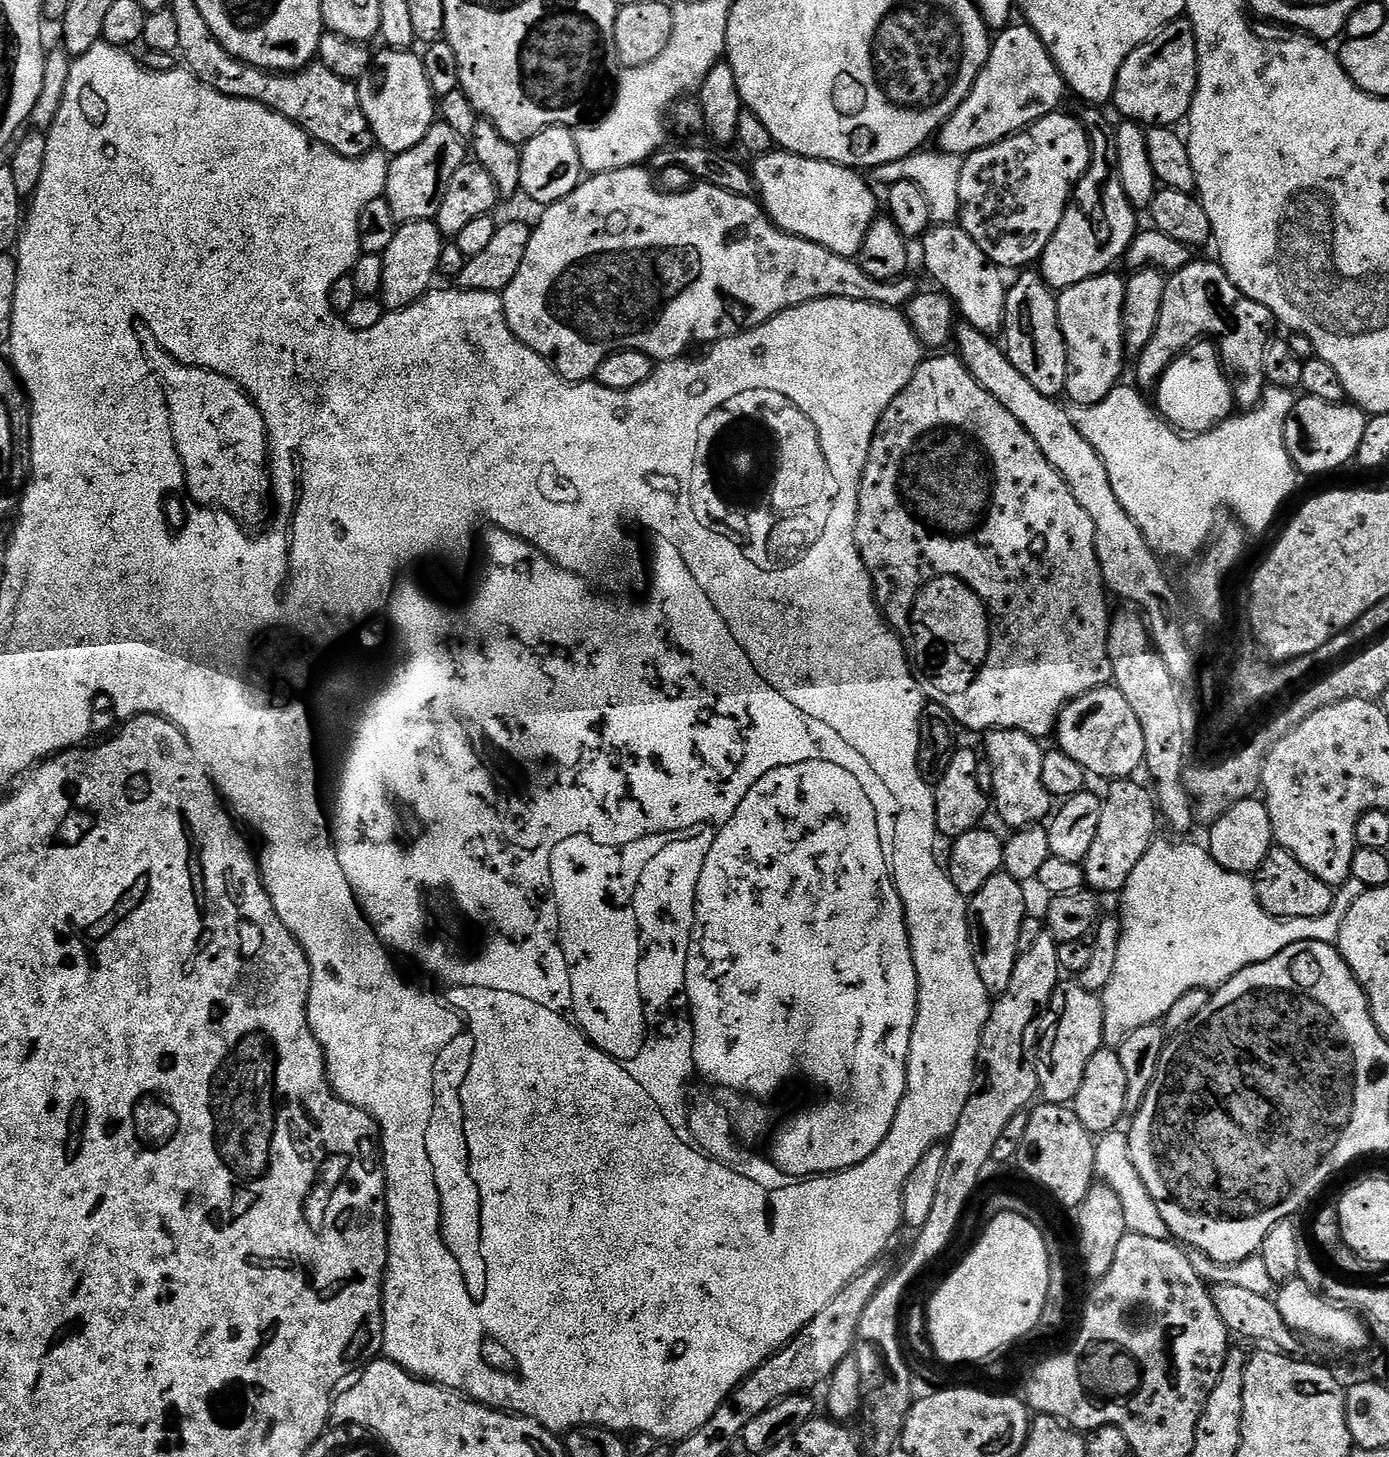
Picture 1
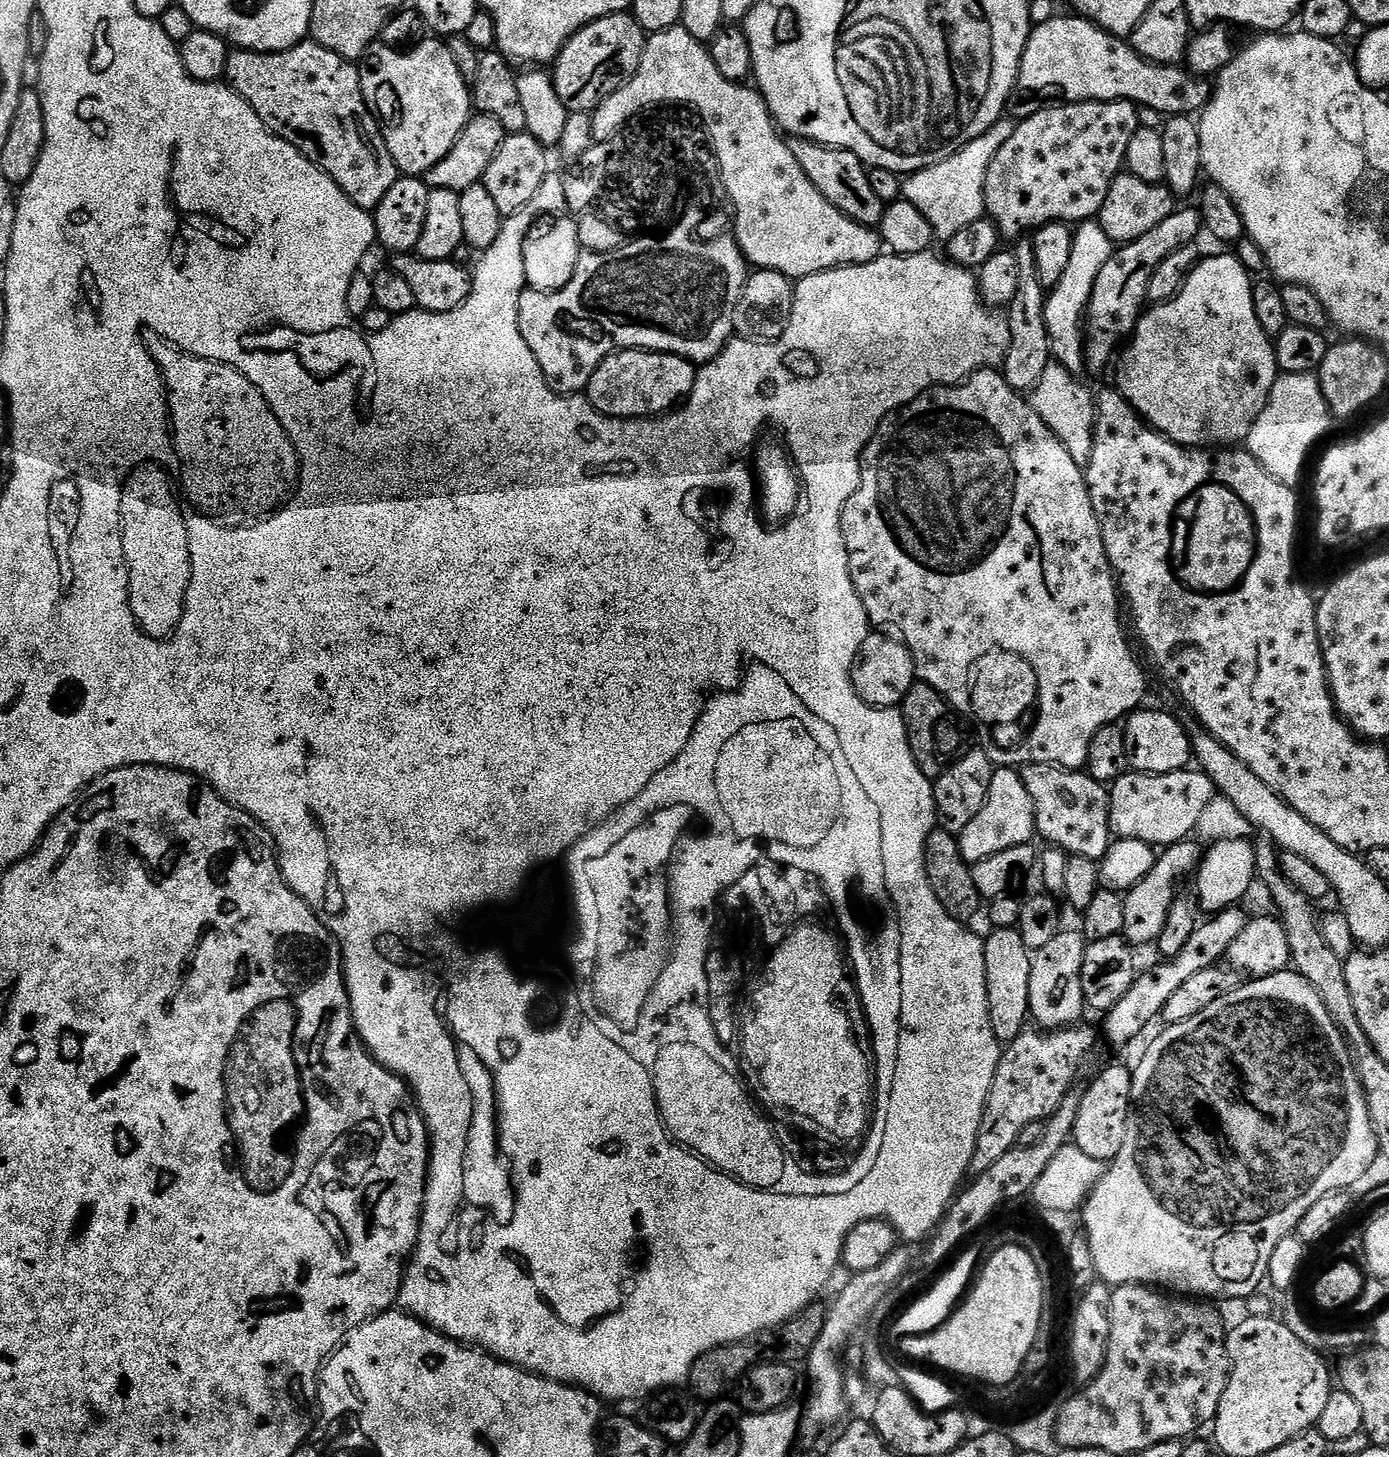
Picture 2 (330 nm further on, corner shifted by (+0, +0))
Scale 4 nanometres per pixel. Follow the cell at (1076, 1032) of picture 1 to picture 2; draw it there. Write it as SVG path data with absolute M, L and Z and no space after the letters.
M1062 930L1049 944L1042 946L1042 950L1032 953L1028 1010L1031 1019L1037 1020L1035 1023L1041 1029L1055 1030L1075 1025L1079 1021L1076 1019L1086 1012L1082 994L1082 978L1080 977L1085 947L1083 931Z

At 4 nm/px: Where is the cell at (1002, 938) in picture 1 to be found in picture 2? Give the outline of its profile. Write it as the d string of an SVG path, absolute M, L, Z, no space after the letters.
M1019 927L992 928L989 936L983 937L984 961L986 962L986 994L990 1026L1001 1045L1007 1046L1018 1034L1024 1031L1030 1020L1030 966L1032 953L1026 942L1022 942Z

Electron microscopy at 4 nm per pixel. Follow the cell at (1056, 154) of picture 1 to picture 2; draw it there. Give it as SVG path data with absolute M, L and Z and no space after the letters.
M1087 100L1081 104L1049 106L1019 121L1014 134L1010 134L1010 138L1006 138L1006 142L1002 145L1002 150L998 150L998 154L994 154L994 158L990 162L990 170L986 170L986 186L984 187L982 208L986 213L987 219L994 222L994 226L1000 231L1000 235L1005 241L1015 242L1025 234L1031 233L1033 230L1047 224L1079 226L1091 221L1093 218L1099 217L1102 210L1102 202L1106 202L1106 194L1110 190L1112 179L1119 176L1125 167L1126 146L1130 146L1130 138L1134 138L1134 134L1142 126L1140 115L1142 115L1141 109L1133 104L1131 100Z

